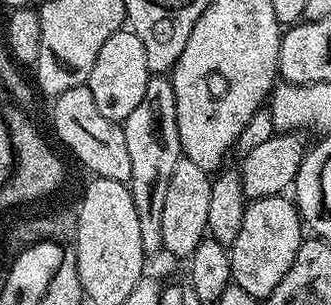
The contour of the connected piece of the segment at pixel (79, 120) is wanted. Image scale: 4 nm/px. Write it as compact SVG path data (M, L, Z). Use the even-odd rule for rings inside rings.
M88 84L79 87L71 87L71 91L63 91L52 102L53 125L57 128L57 137L90 169L93 177L106 177L116 181L128 182L132 175L130 152L127 151L127 144L124 138L122 126L116 121L106 119L99 107L95 107L95 99L91 99L91 91Z

